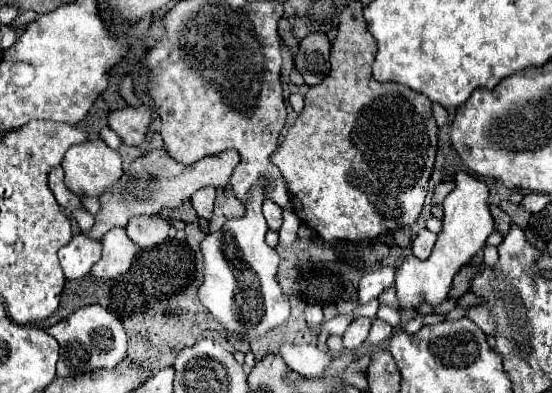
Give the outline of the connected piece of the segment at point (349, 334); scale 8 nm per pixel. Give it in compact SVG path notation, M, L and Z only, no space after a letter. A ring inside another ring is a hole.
M367 317L353 319L351 325L347 327L347 331L343 333L343 345L345 345L345 349L357 351L363 345L363 341L367 339L369 329L371 329L371 319L367 319Z

